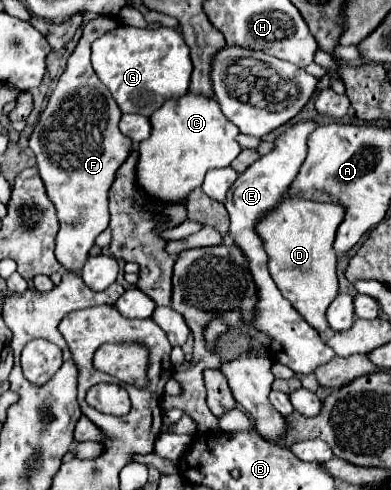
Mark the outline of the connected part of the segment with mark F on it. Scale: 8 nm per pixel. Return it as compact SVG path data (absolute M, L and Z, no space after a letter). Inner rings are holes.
M97 17L83 27L83 35L49 97L47 109L29 137L29 149L35 153L41 179L61 223L55 255L61 267L73 273L79 273L89 259L95 239L109 225L109 187L117 169L133 151L131 139L117 129L121 109L89 61L91 43L107 31L111 31L109 17Z

